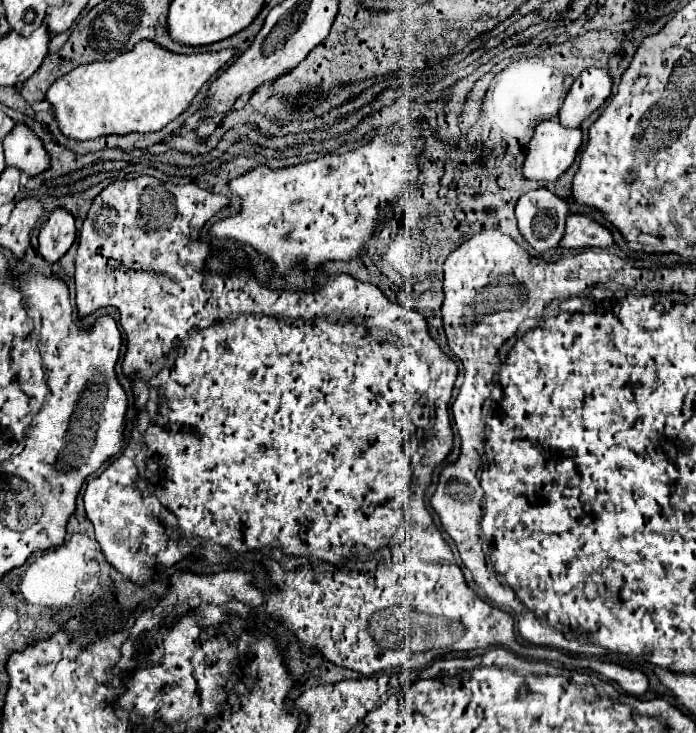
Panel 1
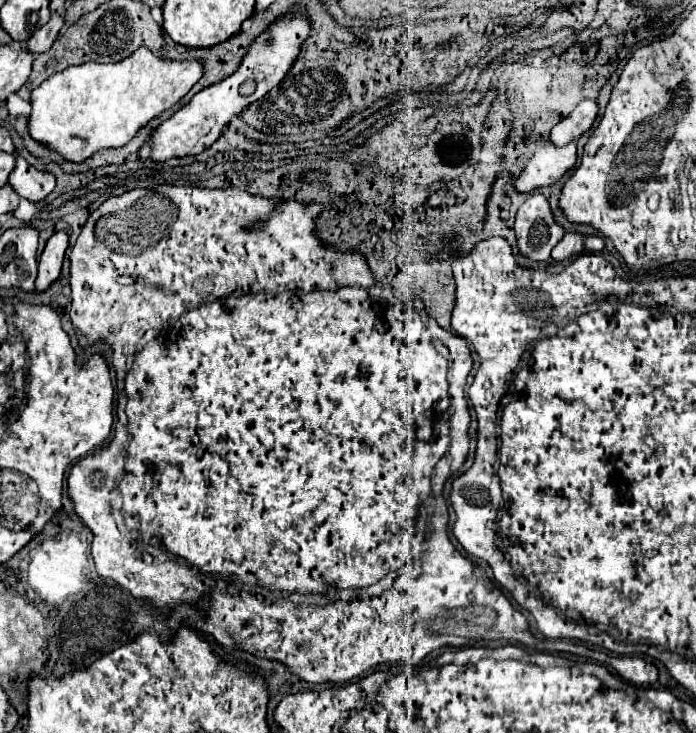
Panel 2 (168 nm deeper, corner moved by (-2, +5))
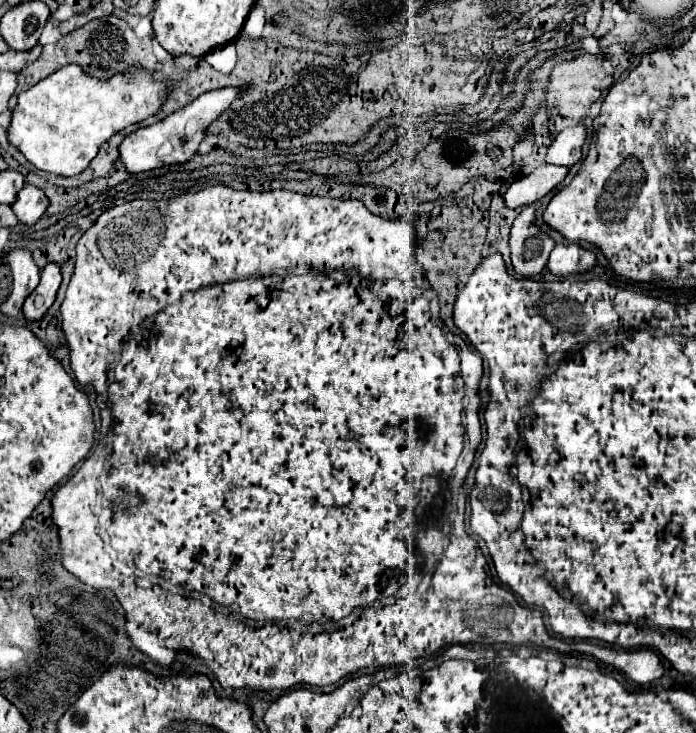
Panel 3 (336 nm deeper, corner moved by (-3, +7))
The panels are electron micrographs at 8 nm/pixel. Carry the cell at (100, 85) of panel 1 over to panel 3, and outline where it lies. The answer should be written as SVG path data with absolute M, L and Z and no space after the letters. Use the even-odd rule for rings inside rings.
M69 64L17 96L7 140L35 168L59 176L77 176L91 164L99 146L113 134L157 114L165 102L165 90L167 82L153 80L153 76L141 68L117 74L111 80L99 80L79 66Z

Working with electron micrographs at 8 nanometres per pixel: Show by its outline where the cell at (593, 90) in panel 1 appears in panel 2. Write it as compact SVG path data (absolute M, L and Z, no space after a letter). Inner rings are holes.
M586 98L582 100L570 116L562 118L554 128L552 128L552 134L550 134L550 140L556 144L556 146L564 146L566 142L578 138L580 134L584 134L586 130L590 130L590 126L594 124L596 120L596 114L598 114L598 102L592 100L592 98Z

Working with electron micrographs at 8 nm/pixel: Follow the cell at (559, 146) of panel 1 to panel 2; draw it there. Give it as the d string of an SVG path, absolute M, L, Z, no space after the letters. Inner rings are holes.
M570 140L566 146L554 146L552 142L544 144L534 152L526 162L524 170L516 180L518 192L532 192L540 186L550 186L558 182L572 166L576 164L576 142Z

